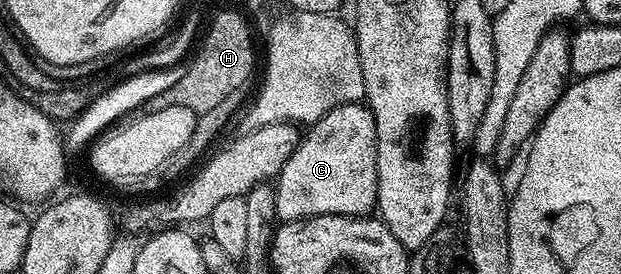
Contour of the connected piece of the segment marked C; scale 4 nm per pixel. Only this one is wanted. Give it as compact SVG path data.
M362 102L334 104L315 124L309 125L310 132L299 139L296 150L288 162L278 169L274 193L276 194L276 214L278 220L303 221L312 216L340 214L341 216L364 216L375 211L378 203L376 194L376 122L369 107Z

